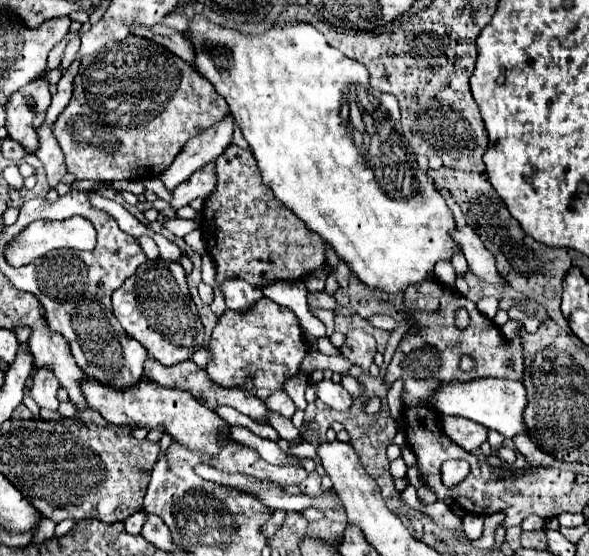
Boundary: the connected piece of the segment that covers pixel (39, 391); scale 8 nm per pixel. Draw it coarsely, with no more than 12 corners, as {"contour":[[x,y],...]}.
{"contour":[[36,369],[32,399],[58,411],[60,383],[48,369]]}

